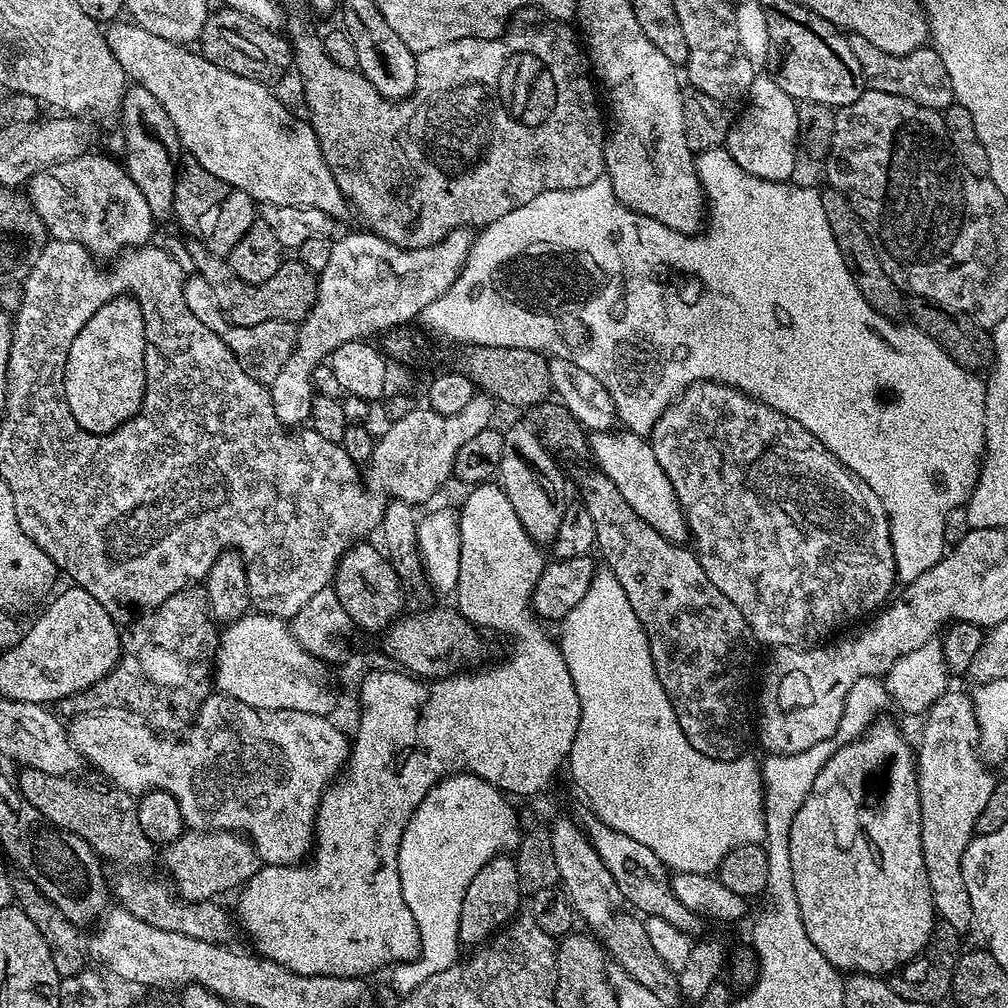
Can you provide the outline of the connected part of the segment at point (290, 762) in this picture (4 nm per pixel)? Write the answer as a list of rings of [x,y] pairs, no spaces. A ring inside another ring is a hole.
[[[211,694],[200,705],[199,716],[183,738],[161,734],[125,708],[77,716],[71,721],[70,735],[81,757],[101,768],[117,788],[137,798],[146,792],[170,794],[178,802],[189,829],[243,834],[250,838],[265,865],[294,865],[303,863],[313,851],[320,797],[348,763],[349,737],[344,737],[343,730],[330,721],[328,716],[306,714],[302,710],[260,712],[232,696]]]

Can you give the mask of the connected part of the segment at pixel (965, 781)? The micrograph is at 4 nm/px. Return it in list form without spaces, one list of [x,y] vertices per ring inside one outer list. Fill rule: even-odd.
[[[945,690],[923,717],[925,720],[924,729],[920,732],[920,749],[915,749],[914,759],[920,799],[922,858],[926,862],[926,882],[930,882],[932,906],[943,923],[954,926],[956,932],[964,934],[968,927],[973,927],[974,921],[970,896],[966,894],[966,884],[962,882],[962,854],[972,841],[978,814],[982,814],[982,806],[986,806],[986,801],[990,799],[997,777],[988,773],[989,765],[978,751],[980,728],[976,724],[971,699],[965,693],[963,696],[960,692],[952,691]]]

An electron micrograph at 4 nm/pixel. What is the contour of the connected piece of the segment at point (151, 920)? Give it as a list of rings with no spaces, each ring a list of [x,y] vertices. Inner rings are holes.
[[[120,872],[111,881],[110,888],[116,896],[122,907],[136,918],[142,919],[149,923],[153,928],[158,930],[177,931],[178,934],[189,935],[190,938],[202,939],[208,943],[219,945],[227,945],[228,939],[232,936],[232,924],[234,928],[234,920],[224,908],[219,908],[219,903],[210,900],[201,900],[199,902],[189,902],[181,900],[179,895],[174,891],[173,885],[167,879],[159,880],[156,876],[143,876],[140,872]]]

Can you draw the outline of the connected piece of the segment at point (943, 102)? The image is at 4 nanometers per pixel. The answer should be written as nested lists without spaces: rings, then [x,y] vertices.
[[[850,34],[849,40],[851,49],[862,67],[868,88],[876,89],[880,93],[894,94],[898,98],[910,98],[910,102],[918,102],[918,106],[937,110],[949,108],[954,103],[956,95],[950,82],[950,74],[946,74],[946,66],[935,48],[925,46],[905,56],[895,56],[879,50],[861,35]]]

